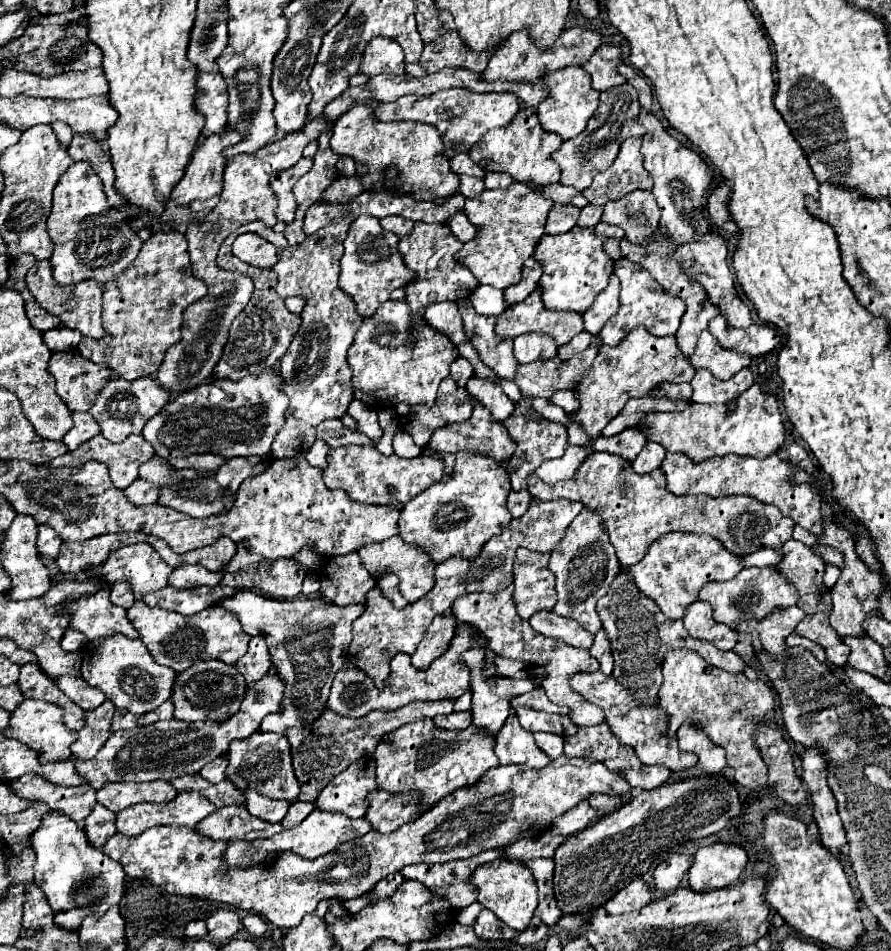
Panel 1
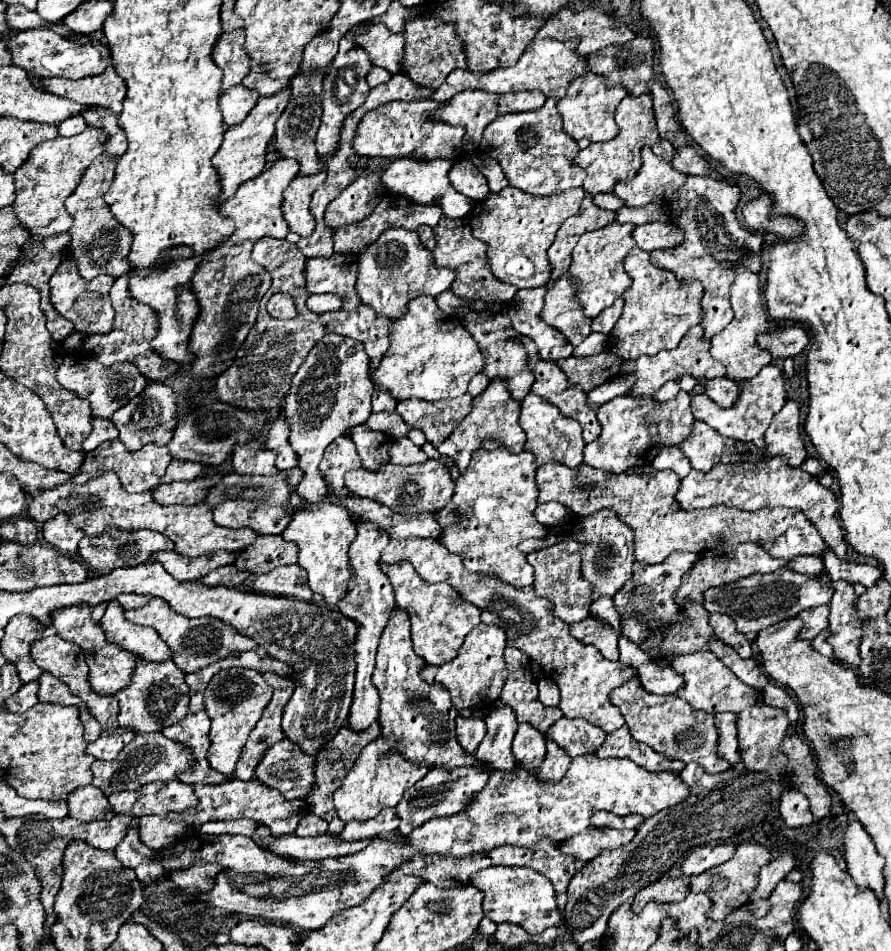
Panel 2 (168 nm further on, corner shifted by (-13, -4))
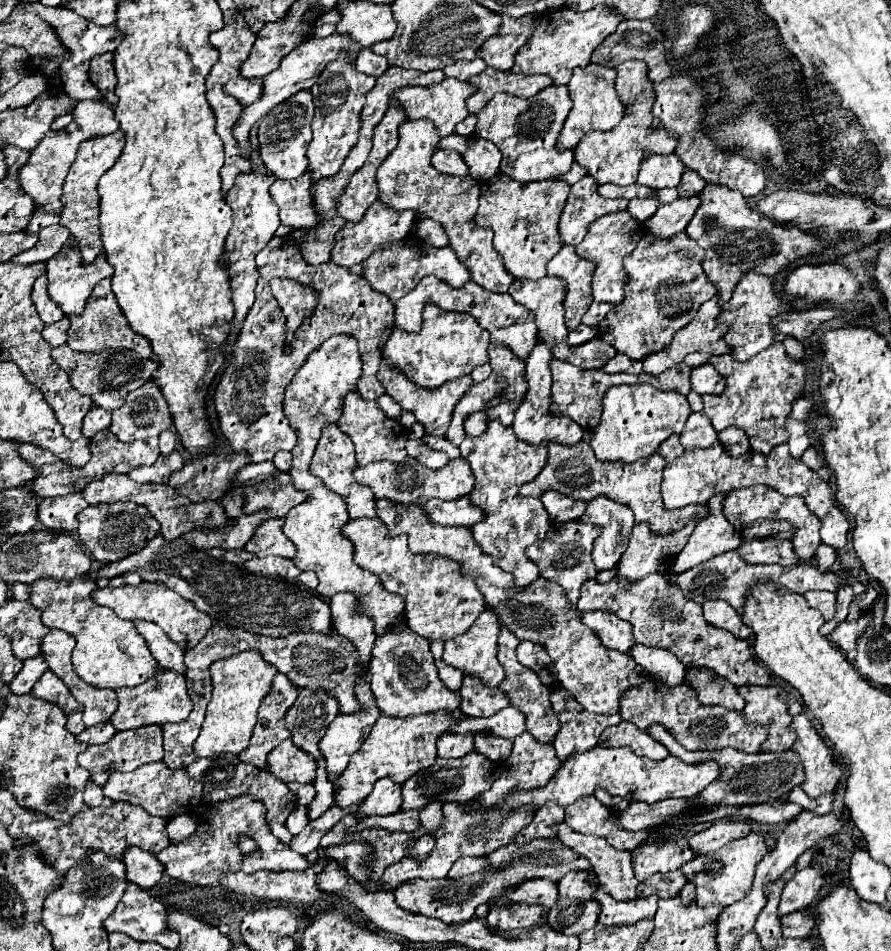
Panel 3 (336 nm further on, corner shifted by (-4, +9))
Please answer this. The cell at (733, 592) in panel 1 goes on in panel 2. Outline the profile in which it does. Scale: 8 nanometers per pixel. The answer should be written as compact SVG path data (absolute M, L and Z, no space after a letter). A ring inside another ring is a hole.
M780 568L770 574L752 574L752 576L740 578L738 582L726 584L726 586L710 588L704 592L702 606L708 612L730 614L736 620L738 632L758 634L762 628L788 620L788 618L794 618L806 608L816 608L820 604L828 604L832 594L834 594L834 590L830 590L830 586L822 584L820 578L804 576L804 574L792 572L788 568Z

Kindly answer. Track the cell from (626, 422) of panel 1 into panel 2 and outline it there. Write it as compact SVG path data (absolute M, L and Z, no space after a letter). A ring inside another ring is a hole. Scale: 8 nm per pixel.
M770 364L770 366L762 368L762 372L758 376L750 378L750 382L740 382L738 400L730 408L720 408L706 394L698 394L698 396L692 396L692 414L696 420L706 422L708 426L712 426L718 434L722 434L726 438L740 440L740 442L752 442L760 450L766 450L764 432L770 426L772 416L778 414L778 410L782 410L786 400L788 400L788 392L786 392L782 370L774 364Z

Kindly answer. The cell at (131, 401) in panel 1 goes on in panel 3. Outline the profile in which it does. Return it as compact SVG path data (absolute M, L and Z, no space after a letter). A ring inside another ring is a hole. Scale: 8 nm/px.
M151 379L145 385L141 385L139 389L131 391L125 397L125 403L113 411L113 421L109 431L121 439L121 441L135 441L135 439L145 439L145 437L157 437L159 433L163 433L165 429L171 429L173 421L171 421L171 413L165 405L163 393L157 387L157 383Z

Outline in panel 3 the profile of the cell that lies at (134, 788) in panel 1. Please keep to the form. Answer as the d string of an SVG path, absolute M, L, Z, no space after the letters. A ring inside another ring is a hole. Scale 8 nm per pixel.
M163 761L141 765L131 773L113 773L103 787L105 797L111 797L113 801L129 801L133 805L141 805L149 815L167 817L167 819L185 811L195 811L195 807L201 803L199 801L201 791L203 791L203 785L199 781L193 781L187 775L187 771L183 769L171 771Z

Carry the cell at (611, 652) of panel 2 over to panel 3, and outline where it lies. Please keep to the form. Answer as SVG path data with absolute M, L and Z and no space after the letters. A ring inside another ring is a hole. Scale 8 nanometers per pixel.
M583 611L579 613L579 619L583 625L595 631L603 647L607 649L617 649L621 653L627 653L629 647L635 645L633 635L629 633L629 623L621 621L617 615L609 611Z

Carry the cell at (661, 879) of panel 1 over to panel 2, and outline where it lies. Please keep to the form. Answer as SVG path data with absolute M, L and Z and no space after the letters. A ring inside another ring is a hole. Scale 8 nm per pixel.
M724 842L724 844L716 844L716 846L702 846L696 848L694 852L690 852L690 856L684 860L682 864L682 874L686 878L690 878L690 874L702 874L712 866L718 866L722 862L728 862L734 856L734 850L738 848L738 844L732 842Z

